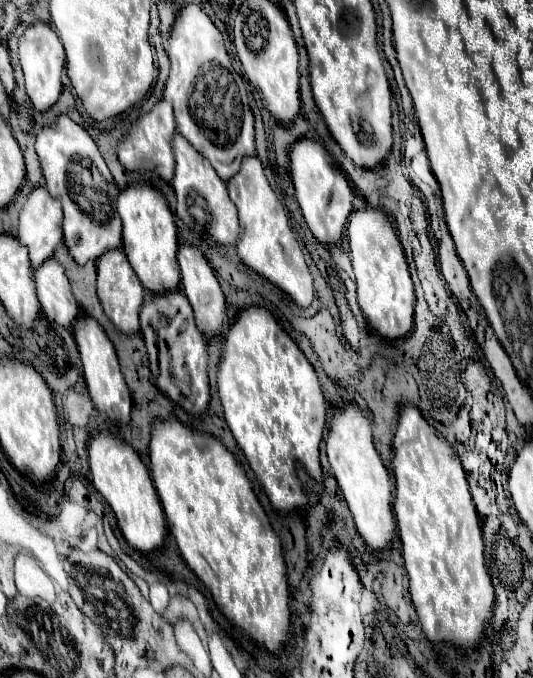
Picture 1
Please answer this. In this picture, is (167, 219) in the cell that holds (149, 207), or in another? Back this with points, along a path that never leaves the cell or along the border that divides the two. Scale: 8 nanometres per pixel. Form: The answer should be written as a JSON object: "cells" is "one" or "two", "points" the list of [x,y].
{"cells":"one","points":[[151,206]]}

